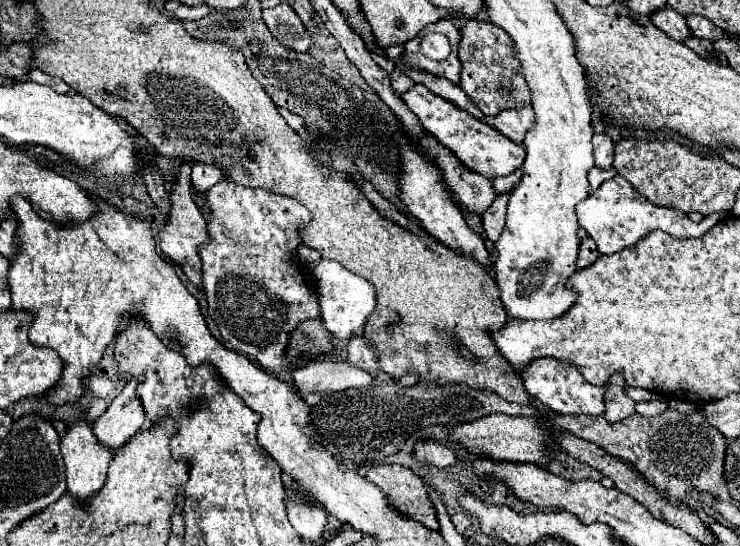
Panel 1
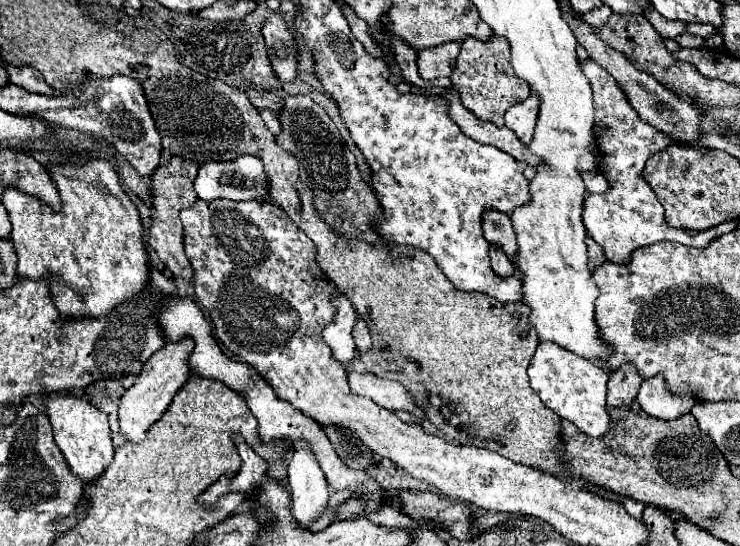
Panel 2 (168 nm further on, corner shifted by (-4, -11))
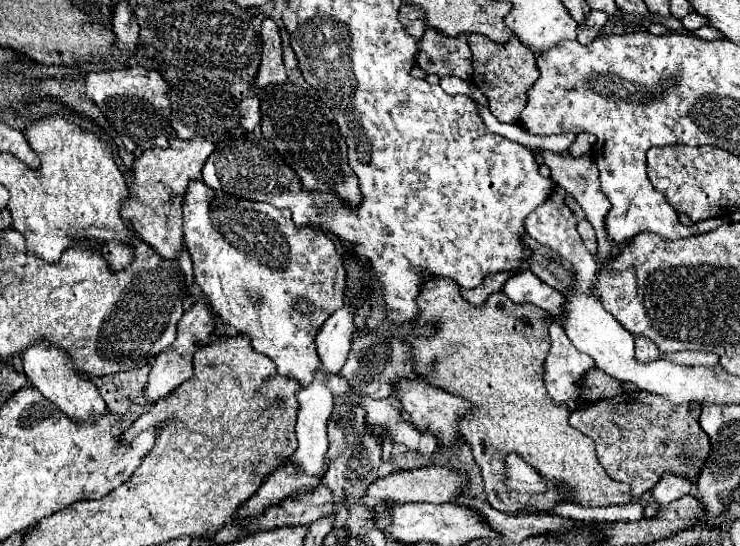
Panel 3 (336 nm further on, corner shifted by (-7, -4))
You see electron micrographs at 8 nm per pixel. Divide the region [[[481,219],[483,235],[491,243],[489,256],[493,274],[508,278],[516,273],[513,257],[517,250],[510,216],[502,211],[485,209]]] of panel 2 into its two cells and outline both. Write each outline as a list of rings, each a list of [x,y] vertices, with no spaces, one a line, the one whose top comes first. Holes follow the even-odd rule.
[[[485,209],[481,219],[481,229],[486,241],[496,243],[513,260],[517,243],[510,216],[502,211]]]
[[[496,243],[490,244],[489,256],[493,274],[497,274],[500,278],[508,278],[509,275],[516,273],[513,260],[510,260]]]

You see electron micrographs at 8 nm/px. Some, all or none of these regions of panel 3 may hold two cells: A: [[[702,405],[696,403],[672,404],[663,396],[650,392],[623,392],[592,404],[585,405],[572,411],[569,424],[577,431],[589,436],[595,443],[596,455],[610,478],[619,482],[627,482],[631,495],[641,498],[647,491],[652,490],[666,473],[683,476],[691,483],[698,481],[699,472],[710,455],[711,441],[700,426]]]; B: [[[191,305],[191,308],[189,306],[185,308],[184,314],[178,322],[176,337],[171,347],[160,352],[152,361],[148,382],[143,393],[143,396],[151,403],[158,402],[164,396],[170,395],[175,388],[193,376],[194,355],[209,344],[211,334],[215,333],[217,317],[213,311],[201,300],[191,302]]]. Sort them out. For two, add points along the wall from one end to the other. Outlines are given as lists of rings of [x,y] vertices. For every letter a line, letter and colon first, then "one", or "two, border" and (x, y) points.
A: one
B: one

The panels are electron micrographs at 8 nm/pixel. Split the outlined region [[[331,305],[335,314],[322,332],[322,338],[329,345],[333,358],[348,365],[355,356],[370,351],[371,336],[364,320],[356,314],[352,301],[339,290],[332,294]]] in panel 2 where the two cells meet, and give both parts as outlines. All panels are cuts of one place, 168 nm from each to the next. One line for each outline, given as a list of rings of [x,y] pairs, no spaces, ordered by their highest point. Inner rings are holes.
[[[335,290],[332,294],[331,305],[335,314],[322,332],[322,338],[329,345],[333,358],[348,365],[358,355],[353,330],[359,315],[356,314],[352,301],[339,290]]]
[[[358,318],[353,330],[353,338],[357,347],[357,354],[361,355],[372,348],[371,336],[368,326],[362,318]]]

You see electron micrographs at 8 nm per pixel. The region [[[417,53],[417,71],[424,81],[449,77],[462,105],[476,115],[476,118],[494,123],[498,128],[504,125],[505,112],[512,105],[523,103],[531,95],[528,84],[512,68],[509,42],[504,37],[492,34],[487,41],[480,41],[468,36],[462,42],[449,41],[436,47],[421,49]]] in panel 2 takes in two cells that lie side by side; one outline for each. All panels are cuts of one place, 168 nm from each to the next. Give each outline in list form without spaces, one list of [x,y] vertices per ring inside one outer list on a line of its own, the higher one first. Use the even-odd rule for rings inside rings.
[[[492,34],[487,41],[480,41],[468,36],[461,42],[455,69],[449,78],[462,105],[476,115],[476,118],[494,123],[498,128],[504,125],[505,112],[512,105],[523,103],[531,95],[528,84],[514,72],[510,54],[509,42],[504,37]]]
[[[449,41],[449,43],[417,51],[418,74],[424,81],[432,81],[437,77],[450,78],[455,69],[460,49],[461,42]]]

